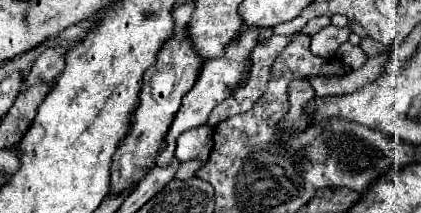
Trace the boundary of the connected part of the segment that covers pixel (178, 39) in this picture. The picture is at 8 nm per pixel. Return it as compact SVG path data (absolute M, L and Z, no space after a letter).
M175 31L171 39L161 47L157 63L143 77L139 107L133 115L131 129L127 137L121 141L117 153L113 155L109 195L121 195L133 189L145 177L145 173L149 173L155 167L155 157L161 151L165 131L169 129L169 123L173 123L173 117L177 113L177 107L181 105L183 95L189 91L189 87L193 87L197 79L197 67L201 67L201 63L203 61L199 61L197 55L189 51L189 43L185 43L185 31Z

